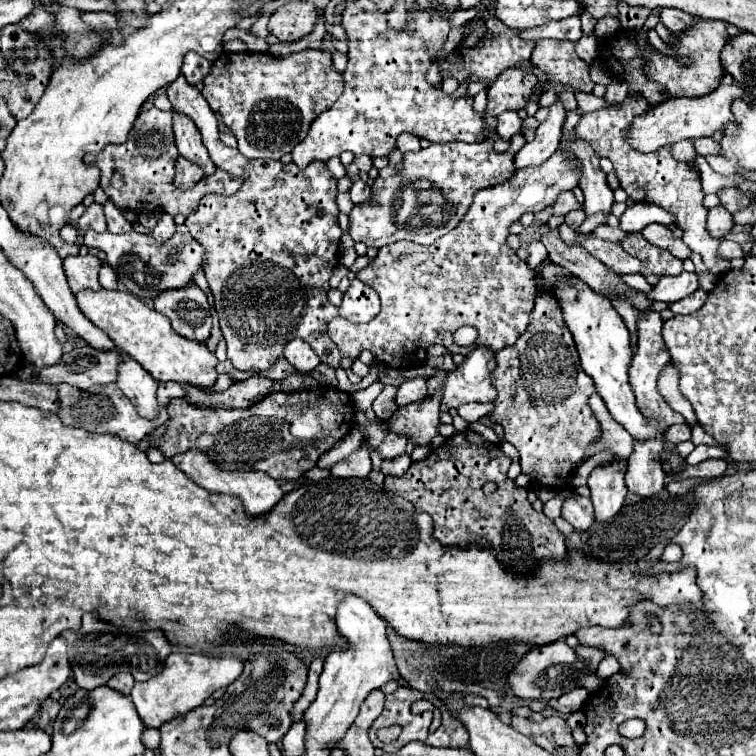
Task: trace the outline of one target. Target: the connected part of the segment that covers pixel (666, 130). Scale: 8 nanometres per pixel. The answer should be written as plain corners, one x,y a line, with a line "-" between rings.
720,85
712,93
704,97
676,97
660,103
658,107
650,109
644,115
638,115
630,129
628,129
628,143
634,149
640,149
640,153
652,153
660,147
678,143
682,139
698,139
698,137
712,137
712,133
722,131
728,121
736,121
730,111
730,103
736,97
746,97
742,87
738,85

